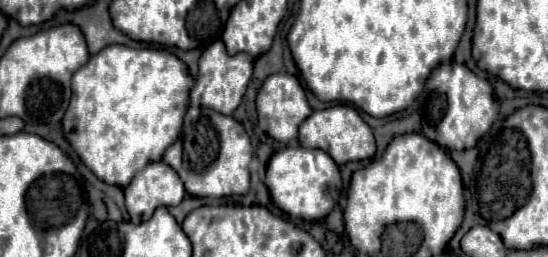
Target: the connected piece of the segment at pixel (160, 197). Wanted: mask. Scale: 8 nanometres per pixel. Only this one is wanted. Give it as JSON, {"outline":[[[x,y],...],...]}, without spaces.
{"outline":[[[163,161],[147,165],[125,187],[125,207],[133,223],[147,221],[157,207],[179,205],[185,197],[185,187],[179,175]]]}

